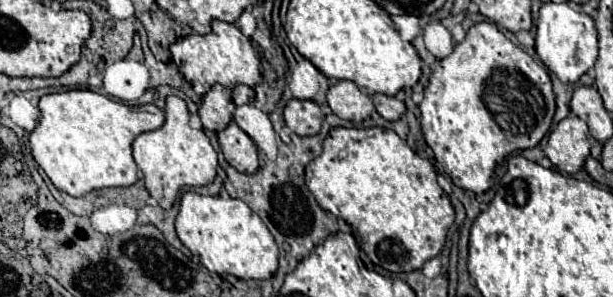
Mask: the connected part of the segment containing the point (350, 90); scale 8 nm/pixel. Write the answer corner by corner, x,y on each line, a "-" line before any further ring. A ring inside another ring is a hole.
338,80
328,90
328,106
332,112
344,120
364,122
374,112
372,98
362,94
354,82

